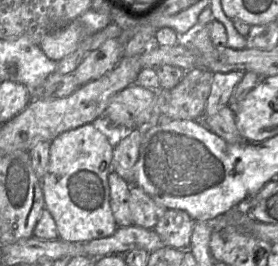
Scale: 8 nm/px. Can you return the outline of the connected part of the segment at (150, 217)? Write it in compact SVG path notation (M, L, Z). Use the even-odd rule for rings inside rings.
M136 184L129 186L129 207L133 225L146 229L153 229L167 210Z

